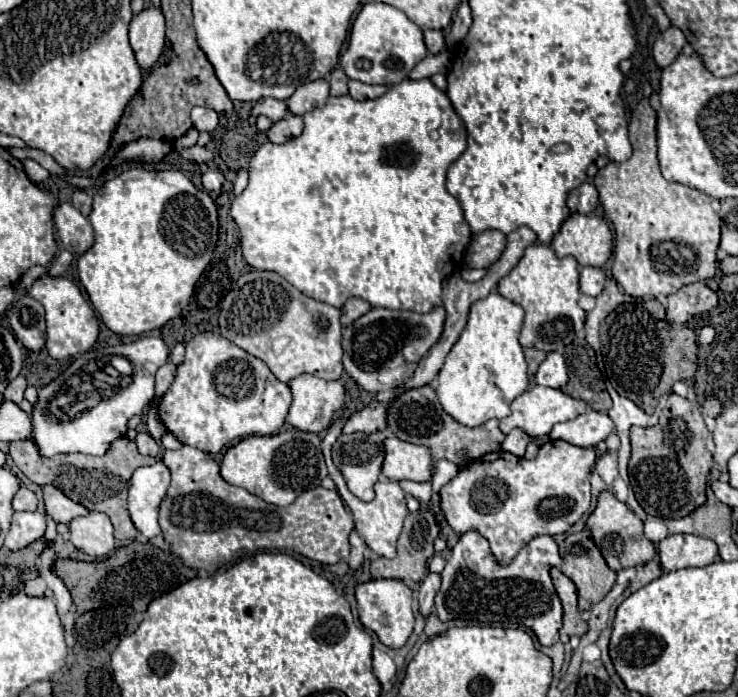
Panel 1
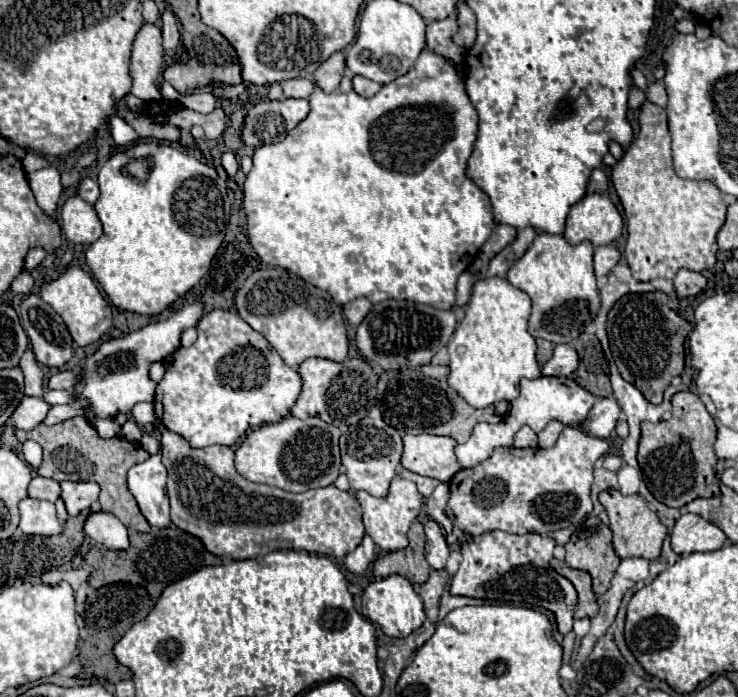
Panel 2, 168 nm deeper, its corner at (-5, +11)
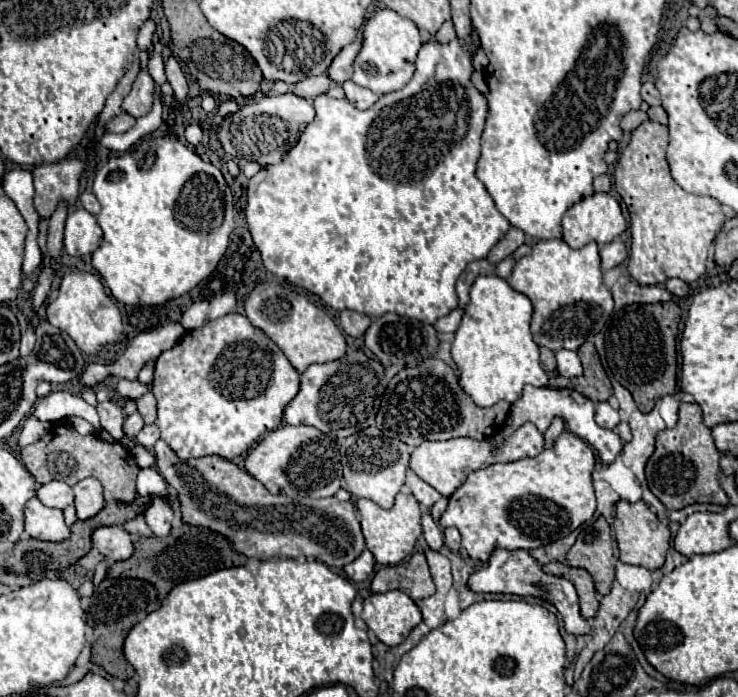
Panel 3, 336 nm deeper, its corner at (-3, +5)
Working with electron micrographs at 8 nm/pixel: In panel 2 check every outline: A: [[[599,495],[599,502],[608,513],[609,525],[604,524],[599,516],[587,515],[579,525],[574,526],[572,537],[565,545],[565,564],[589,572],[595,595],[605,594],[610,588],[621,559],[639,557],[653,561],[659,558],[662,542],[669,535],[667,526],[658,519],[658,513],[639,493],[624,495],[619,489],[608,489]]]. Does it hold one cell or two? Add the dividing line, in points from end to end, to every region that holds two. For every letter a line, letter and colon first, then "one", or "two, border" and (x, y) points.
A: two, border (609, 525), (613, 550), (620, 559)

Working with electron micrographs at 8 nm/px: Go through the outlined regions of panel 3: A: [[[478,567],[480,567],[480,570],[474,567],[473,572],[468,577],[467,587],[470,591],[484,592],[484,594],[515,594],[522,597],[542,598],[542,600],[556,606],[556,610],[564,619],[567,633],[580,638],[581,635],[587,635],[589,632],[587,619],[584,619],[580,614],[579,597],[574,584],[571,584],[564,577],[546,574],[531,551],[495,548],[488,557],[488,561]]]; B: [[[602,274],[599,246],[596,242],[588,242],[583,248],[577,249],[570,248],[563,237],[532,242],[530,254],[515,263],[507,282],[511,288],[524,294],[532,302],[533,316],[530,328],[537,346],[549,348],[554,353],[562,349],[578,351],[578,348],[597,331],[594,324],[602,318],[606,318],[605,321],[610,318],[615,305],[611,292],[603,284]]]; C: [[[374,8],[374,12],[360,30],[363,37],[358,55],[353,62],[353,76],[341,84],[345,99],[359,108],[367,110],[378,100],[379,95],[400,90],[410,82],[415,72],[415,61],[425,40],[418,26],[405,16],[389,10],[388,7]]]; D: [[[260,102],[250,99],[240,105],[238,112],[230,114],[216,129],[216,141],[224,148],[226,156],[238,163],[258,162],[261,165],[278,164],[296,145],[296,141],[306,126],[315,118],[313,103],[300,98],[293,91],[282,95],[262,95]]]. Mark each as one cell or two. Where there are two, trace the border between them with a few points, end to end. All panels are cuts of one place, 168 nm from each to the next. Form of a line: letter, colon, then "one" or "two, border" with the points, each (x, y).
A: one
B: one
C: two, border (351, 78), (355, 83), (371, 89), (378, 95)
D: one

